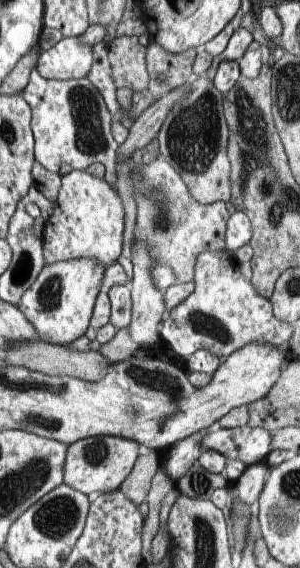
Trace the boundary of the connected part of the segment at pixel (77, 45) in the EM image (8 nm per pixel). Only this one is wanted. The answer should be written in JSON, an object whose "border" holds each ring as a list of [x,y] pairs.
{"border":[[[64,37],[47,51],[41,50],[37,71],[46,80],[85,78],[94,60],[93,49],[78,38]]]}

